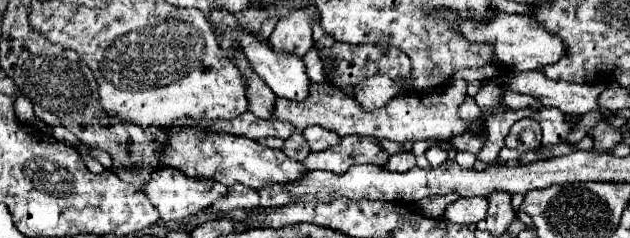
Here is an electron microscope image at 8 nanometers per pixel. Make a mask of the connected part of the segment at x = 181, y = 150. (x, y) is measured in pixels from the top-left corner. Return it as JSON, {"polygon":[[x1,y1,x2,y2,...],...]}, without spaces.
{"polygon":[[173,128,169,136,171,136,171,144,163,156,165,166,179,168,187,176,213,178,225,186,245,184,255,190,261,190,273,184,297,182,307,172,307,168,301,162,287,158,283,150,265,148,249,138,211,134,211,132,201,132,197,128]]}

